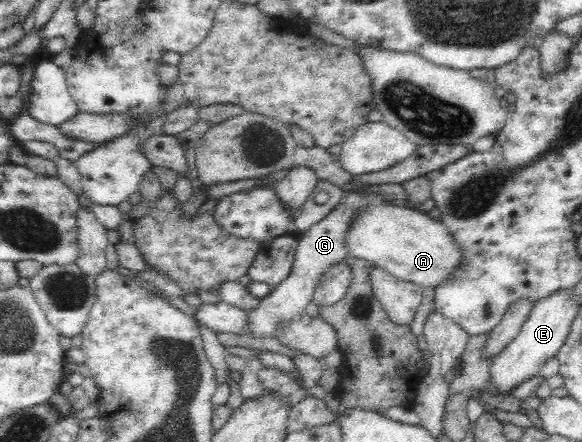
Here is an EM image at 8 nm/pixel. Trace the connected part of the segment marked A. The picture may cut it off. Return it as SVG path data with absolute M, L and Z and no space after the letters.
M388 202L370 204L368 212L356 217L346 238L346 247L352 256L423 289L435 289L440 283L448 281L464 262L463 250L441 221L434 220L427 213L393 206Z

